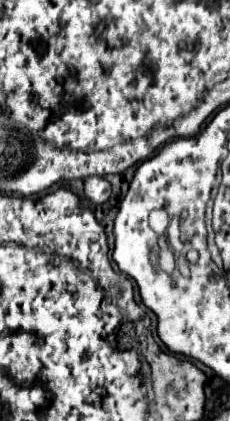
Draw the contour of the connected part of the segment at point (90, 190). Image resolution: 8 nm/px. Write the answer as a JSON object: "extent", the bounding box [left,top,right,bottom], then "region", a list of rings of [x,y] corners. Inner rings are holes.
{"extent":[84,177,112,203],"region":[[[88,177],[84,181],[84,193],[86,193],[86,199],[90,203],[104,203],[110,199],[112,195],[112,187],[106,179],[102,177]]]}

